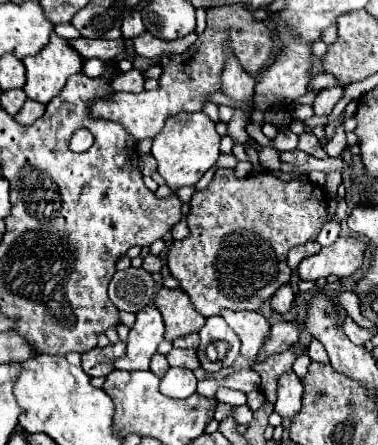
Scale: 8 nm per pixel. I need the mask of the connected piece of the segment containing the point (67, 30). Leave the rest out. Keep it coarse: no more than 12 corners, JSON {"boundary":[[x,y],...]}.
{"boundary":[[71,23],[54,26],[59,36],[67,40],[81,37]]}

